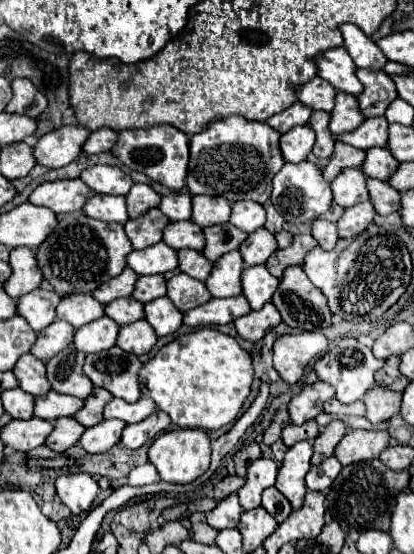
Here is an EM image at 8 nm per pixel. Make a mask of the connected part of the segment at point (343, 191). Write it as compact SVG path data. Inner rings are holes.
M344 169L340 175L330 183L334 203L340 207L352 207L360 201L368 199L366 177L360 169Z

